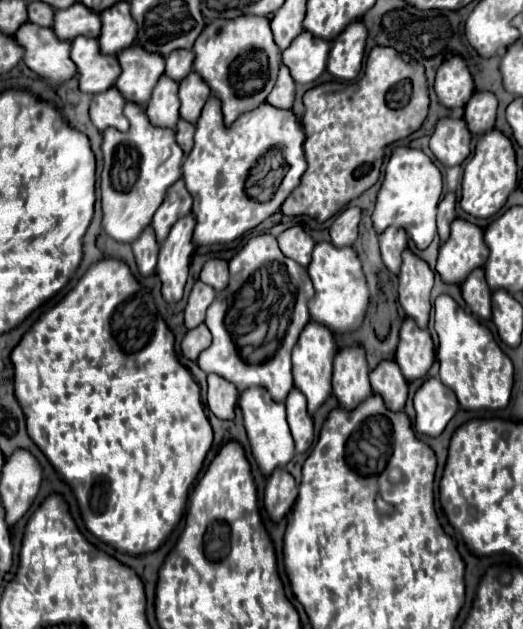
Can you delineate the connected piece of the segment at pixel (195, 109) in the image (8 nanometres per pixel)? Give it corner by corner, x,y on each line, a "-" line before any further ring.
191,73
187,79
179,83
179,99
181,99
181,117
187,119
187,123
195,125
195,119
199,119
203,111
203,103
207,103
211,91
205,85
205,81
197,75

